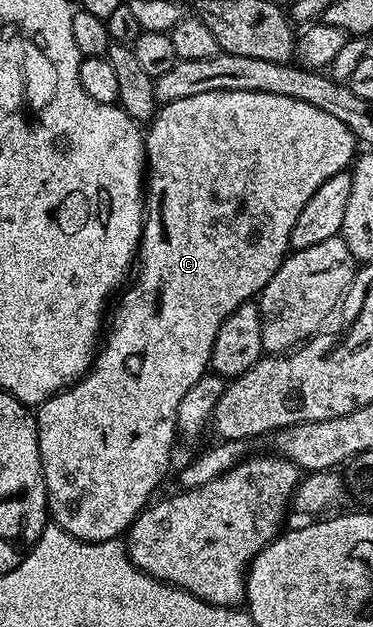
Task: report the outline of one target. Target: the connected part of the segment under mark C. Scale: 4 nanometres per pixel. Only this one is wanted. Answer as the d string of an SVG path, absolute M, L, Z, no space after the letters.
M207 91L206 94L169 101L159 106L144 133L146 204L134 280L119 294L121 297L120 302L119 297L115 302L116 310L115 305L111 310L106 336L99 346L91 369L73 385L43 401L34 413L40 462L48 492L48 512L55 525L62 527L79 541L115 541L132 528L132 522L153 500L152 492L159 487L160 480L168 473L168 464L172 461L172 444L178 440L178 403L182 403L182 395L186 395L186 391L190 391L190 387L194 387L194 383L198 383L198 379L202 379L209 372L218 327L222 327L224 320L235 309L242 307L242 303L253 300L264 290L266 283L270 283L274 271L278 271L278 267L290 252L290 231L294 231L294 223L302 207L306 207L310 195L314 195L314 191L318 191L318 187L322 187L326 179L345 172L357 153L356 136L348 130L346 123L338 123L334 115L326 115L326 111L318 111L318 107L310 103L302 103L285 95L258 91Z

